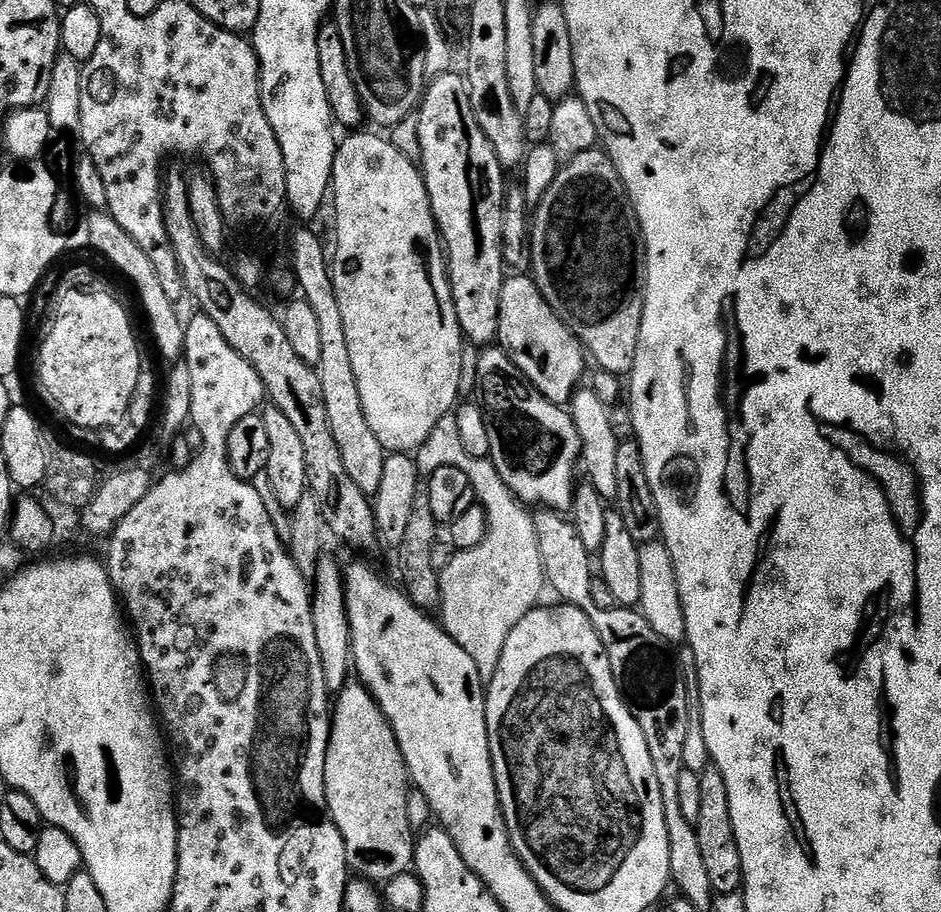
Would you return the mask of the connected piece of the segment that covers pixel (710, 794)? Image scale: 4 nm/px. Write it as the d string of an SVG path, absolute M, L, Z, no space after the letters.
M709 766L704 772L699 773L700 785L698 786L698 847L702 849L702 858L710 877L710 886L713 893L728 895L741 891L744 883L742 870L742 854L738 854L738 842L734 838L734 822L730 822L730 794L726 794L726 778L714 767Z

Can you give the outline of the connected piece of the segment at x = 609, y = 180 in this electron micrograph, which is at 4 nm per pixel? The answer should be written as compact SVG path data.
M599 147L586 150L563 161L560 173L550 182L550 190L534 212L532 230L531 275L546 302L584 345L589 357L596 359L597 369L624 378L634 366L640 327L644 317L645 273L638 251L636 211L628 200L622 178L607 152Z

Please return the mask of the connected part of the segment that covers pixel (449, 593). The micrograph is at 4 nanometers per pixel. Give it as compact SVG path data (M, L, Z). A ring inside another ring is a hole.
M455 414L444 416L434 426L430 438L414 453L421 477L432 476L435 470L454 466L470 478L478 489L478 503L488 519L486 538L473 548L459 549L440 573L439 619L445 632L474 658L478 674L486 682L494 678L506 638L510 630L526 618L541 603L540 595L546 592L542 570L542 558L538 554L538 537L534 534L532 512L517 500L516 495L502 482L502 474L493 466L491 459L474 458L462 446L458 434L458 418Z

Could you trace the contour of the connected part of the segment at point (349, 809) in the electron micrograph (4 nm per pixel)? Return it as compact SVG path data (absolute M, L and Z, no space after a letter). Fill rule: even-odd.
M348 682L343 690L335 693L330 719L332 733L326 750L326 778L324 779L328 815L338 826L342 834L342 842L346 842L346 862L349 869L359 879L383 886L390 878L398 878L398 874L409 871L413 867L416 855L416 840L410 826L410 818L406 818L410 791L408 767L402 758L398 738L386 714L382 714L378 702L363 684Z

